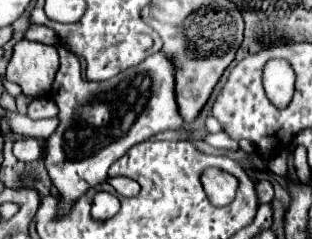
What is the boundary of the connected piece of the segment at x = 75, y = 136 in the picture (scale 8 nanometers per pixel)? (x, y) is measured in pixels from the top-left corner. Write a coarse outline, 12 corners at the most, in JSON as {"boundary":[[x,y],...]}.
{"boundary":[[56,43],[46,139],[58,219],[132,145],[182,129],[176,65],[154,53],[82,81]]}

